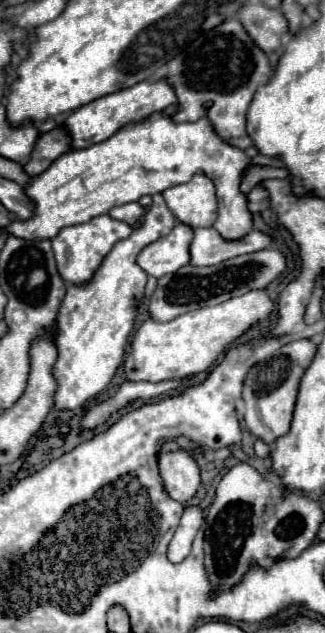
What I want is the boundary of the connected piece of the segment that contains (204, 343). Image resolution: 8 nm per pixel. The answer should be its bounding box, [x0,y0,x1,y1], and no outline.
[125,290,273,382]

